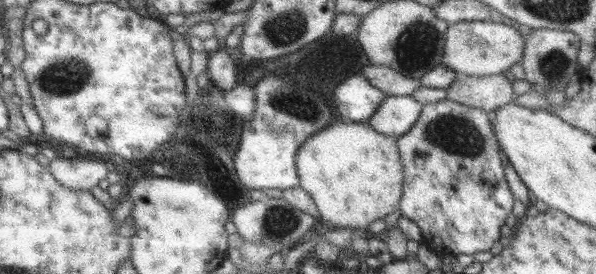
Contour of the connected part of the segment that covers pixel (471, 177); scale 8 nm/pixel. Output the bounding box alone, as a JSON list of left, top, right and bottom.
[397,98,515,257]

